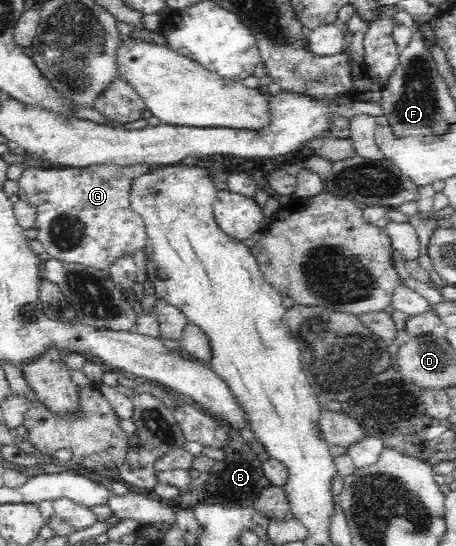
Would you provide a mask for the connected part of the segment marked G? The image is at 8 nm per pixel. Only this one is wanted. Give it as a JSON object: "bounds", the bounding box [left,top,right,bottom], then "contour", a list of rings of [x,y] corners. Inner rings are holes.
{"bounds":[17,163,150,270],"contour":[[[145,163],[59,169],[26,166],[17,179],[17,196],[36,208],[37,239],[52,259],[104,270],[118,257],[144,250],[147,245],[146,225],[131,208],[129,191],[132,179],[147,172],[150,166]]]}

